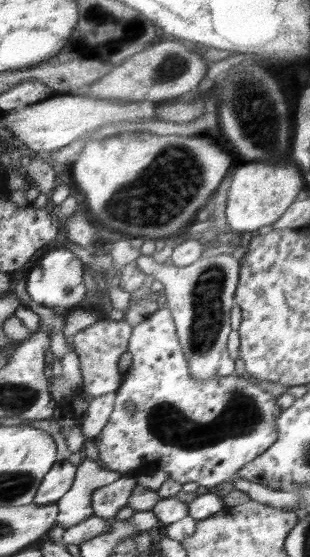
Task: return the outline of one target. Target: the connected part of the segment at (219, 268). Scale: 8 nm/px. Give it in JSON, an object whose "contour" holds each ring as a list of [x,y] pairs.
{"contour":[[[232,254],[200,257],[188,266],[157,264],[152,255],[140,255],[138,268],[165,286],[166,306],[170,309],[178,340],[188,358],[190,373],[196,380],[233,374],[234,360],[228,356],[226,338],[230,334],[231,308],[239,281],[241,261]]]}

